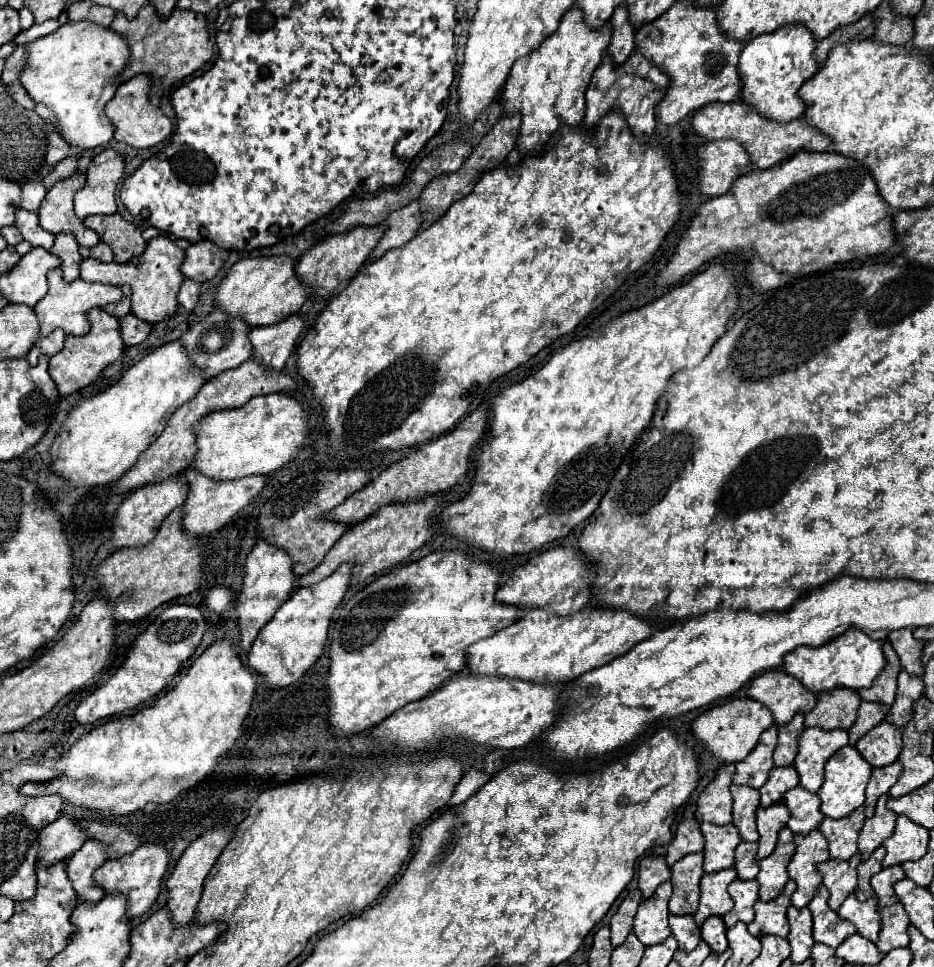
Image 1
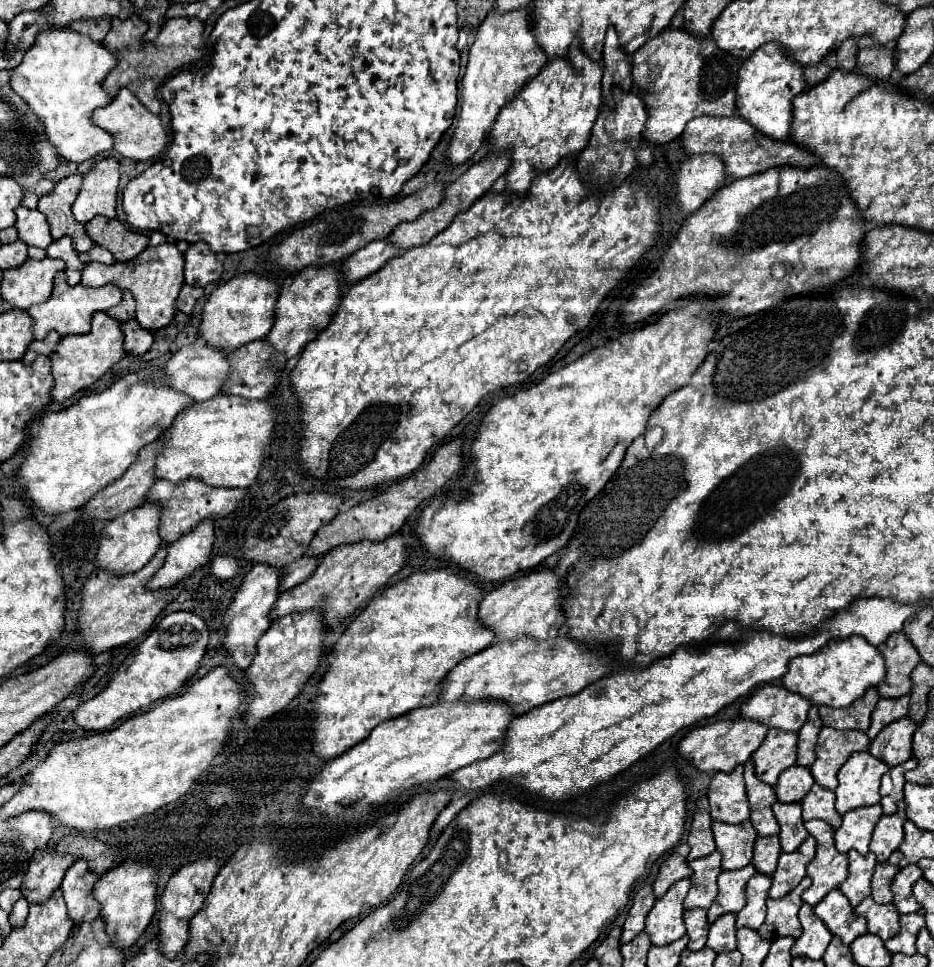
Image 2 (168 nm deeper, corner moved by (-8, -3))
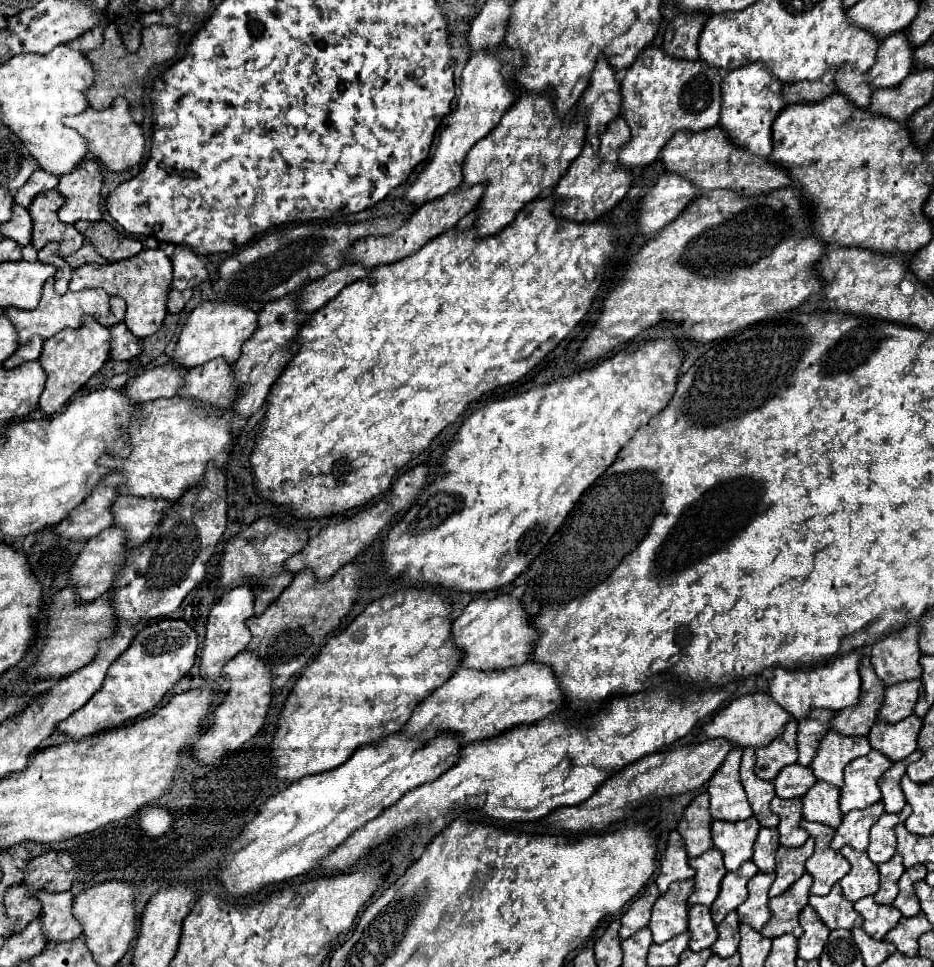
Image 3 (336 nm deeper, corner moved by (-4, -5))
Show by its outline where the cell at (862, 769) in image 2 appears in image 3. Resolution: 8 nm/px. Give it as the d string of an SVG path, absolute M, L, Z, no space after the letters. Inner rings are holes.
M871 750L867 756L853 760L845 768L845 782L841 786L841 812L867 808L881 800L877 780L891 766L881 752Z

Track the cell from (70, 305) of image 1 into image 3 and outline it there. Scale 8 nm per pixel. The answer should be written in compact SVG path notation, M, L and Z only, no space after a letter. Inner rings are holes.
M49 278L45 282L43 288L43 296L41 302L35 310L19 310L19 308L5 308L7 318L15 324L17 332L19 332L19 342L27 344L35 334L39 334L41 338L51 338L57 332L61 332L63 328L79 328L83 326L83 316L107 316L109 314L109 296L107 292L99 292L99 288L91 288L91 290L81 290L81 292L65 292L63 296L59 296L53 288L53 278Z

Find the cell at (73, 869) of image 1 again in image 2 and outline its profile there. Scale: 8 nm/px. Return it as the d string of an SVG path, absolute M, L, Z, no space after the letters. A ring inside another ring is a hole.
M77 860L65 872L61 892L69 910L69 918L73 924L91 922L99 916L99 902L91 896L91 888L97 882L97 874L87 868L87 862Z

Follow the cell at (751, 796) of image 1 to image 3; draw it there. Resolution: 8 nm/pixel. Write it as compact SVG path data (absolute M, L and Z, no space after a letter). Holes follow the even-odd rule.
M743 748L743 762L741 762L741 784L747 792L749 804L753 808L753 816L759 820L763 828L777 828L779 818L771 812L769 802L775 798L773 782L759 780L753 772L755 766L755 748Z

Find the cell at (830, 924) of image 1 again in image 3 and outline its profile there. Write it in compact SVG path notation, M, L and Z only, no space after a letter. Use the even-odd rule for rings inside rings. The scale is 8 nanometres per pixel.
M835 884L831 888L831 892L827 896L823 896L823 898L821 896L809 896L809 906L815 908L821 922L829 930L837 930L837 928L853 930L853 928L863 924L863 918L853 908L853 902L843 898L839 884Z

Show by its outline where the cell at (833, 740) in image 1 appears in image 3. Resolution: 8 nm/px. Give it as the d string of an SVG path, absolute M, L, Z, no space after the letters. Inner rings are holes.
M829 730L819 740L817 754L811 762L813 776L827 784L841 786L843 768L851 760L855 760L859 756L867 756L869 750L871 750L871 746L869 746L867 738L847 738L847 736L841 736L841 734L835 734L833 730Z

